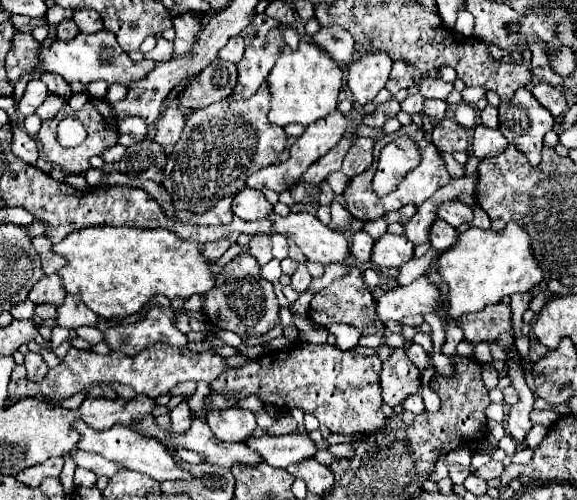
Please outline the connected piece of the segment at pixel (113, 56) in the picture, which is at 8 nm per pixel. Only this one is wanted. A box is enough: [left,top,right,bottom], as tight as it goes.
[35,29,155,85]

